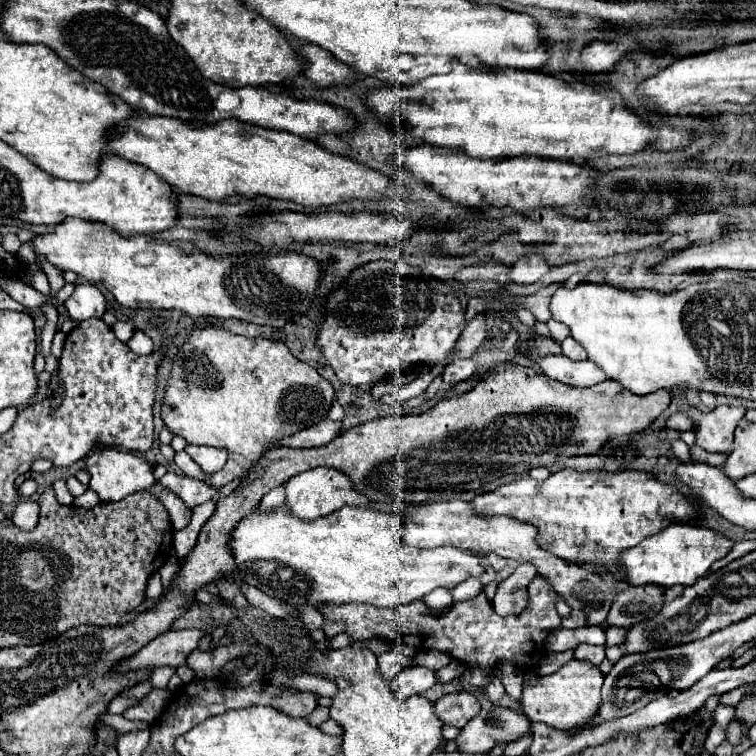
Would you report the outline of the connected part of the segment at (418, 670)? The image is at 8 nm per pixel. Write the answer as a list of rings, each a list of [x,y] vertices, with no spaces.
[[[414,665],[414,667],[406,667],[404,671],[400,671],[396,679],[390,683],[390,687],[398,699],[408,699],[412,695],[420,695],[428,691],[436,683],[438,683],[436,671]]]

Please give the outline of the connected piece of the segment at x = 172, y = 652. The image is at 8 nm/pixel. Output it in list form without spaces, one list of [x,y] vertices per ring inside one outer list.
[[[198,629],[172,631],[158,635],[146,647],[142,647],[136,655],[126,657],[116,665],[114,671],[130,673],[140,669],[156,669],[156,667],[180,667],[184,665],[188,653],[198,647],[198,641],[204,633]]]

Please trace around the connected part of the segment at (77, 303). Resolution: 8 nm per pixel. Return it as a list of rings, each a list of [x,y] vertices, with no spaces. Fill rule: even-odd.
[[[80,283],[76,285],[74,293],[66,299],[66,309],[70,313],[70,317],[76,321],[76,323],[82,323],[86,319],[92,319],[92,317],[102,317],[104,315],[104,307],[106,307],[106,299],[104,295],[100,293],[98,287],[90,285],[90,283]]]

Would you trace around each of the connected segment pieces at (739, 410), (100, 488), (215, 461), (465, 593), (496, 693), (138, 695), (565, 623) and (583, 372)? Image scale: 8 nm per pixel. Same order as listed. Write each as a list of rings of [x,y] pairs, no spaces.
[[[720,405],[712,411],[700,411],[698,407],[688,407],[684,413],[694,421],[696,445],[710,453],[730,453],[734,441],[734,429],[738,421],[746,415],[746,407]]]
[[[96,443],[92,447],[92,451],[86,457],[82,457],[82,461],[84,461],[82,469],[88,471],[88,475],[90,475],[90,489],[98,493],[100,501],[120,501],[126,495],[132,495],[132,493],[142,491],[156,483],[154,475],[152,475],[152,465],[148,461],[144,461],[142,457],[138,457],[134,453],[112,449],[102,443]]]
[[[188,445],[188,455],[200,465],[204,473],[216,473],[226,463],[226,453],[222,451],[222,447]]]
[[[472,579],[460,583],[456,589],[454,589],[454,601],[462,601],[462,599],[468,599],[468,597],[474,597],[476,593],[479,593],[480,589],[483,587],[479,582],[472,582]]]
[[[494,677],[494,679],[492,679],[492,683],[486,687],[486,693],[488,693],[488,697],[490,697],[490,701],[492,701],[494,705],[500,703],[500,699],[506,695],[506,689],[504,689],[504,685],[500,683],[500,677]]]
[[[140,683],[140,685],[134,685],[134,687],[128,687],[128,689],[120,691],[118,695],[120,695],[120,697],[134,697],[134,699],[144,699],[148,693],[150,693],[150,685],[148,685],[148,683]]]
[[[572,611],[570,617],[562,619],[562,627],[568,627],[568,629],[584,627],[584,625],[588,625],[588,619],[586,619],[586,613],[584,611]]]
[[[538,355],[532,361],[546,373],[550,379],[562,381],[572,387],[590,387],[600,381],[606,381],[602,369],[592,361],[572,361],[566,355]]]

